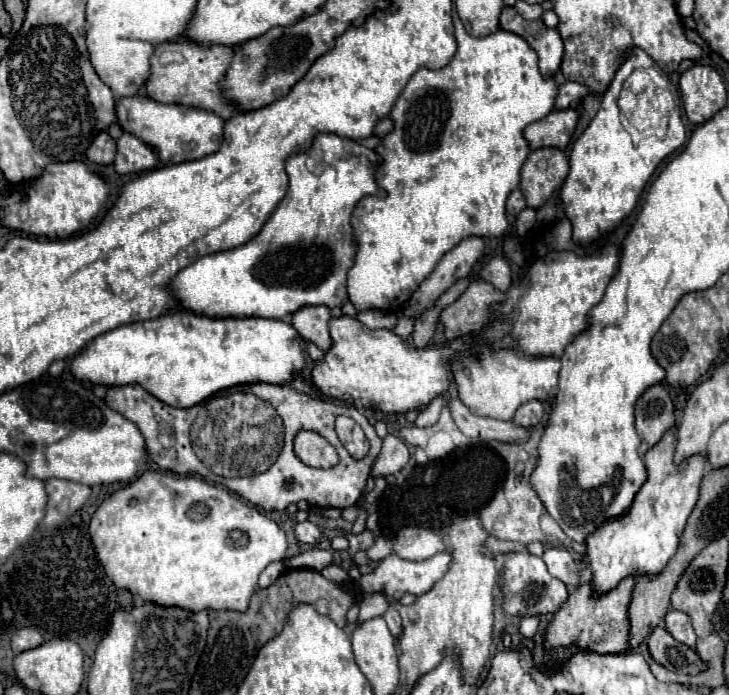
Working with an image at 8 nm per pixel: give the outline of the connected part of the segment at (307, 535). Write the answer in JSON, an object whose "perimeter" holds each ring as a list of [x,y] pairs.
{"perimeter":[[[305,520],[305,522],[299,522],[299,524],[295,526],[295,536],[297,536],[297,540],[299,540],[301,544],[313,546],[313,544],[317,544],[317,540],[321,538],[321,530],[319,530],[319,526],[317,526],[315,522]]]}

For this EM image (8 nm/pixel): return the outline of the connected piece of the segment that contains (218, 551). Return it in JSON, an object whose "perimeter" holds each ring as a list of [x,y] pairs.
{"perimeter":[[[147,470],[135,482],[131,482],[129,486],[117,490],[109,498],[105,498],[101,502],[101,506],[95,510],[95,514],[91,516],[89,536],[91,536],[91,542],[93,542],[95,554],[101,562],[101,566],[105,568],[105,574],[113,580],[113,584],[117,584],[117,588],[127,590],[133,596],[139,596],[143,602],[153,600],[153,604],[179,606],[179,608],[185,608],[189,612],[201,612],[201,610],[209,610],[209,608],[211,610],[239,610],[239,612],[245,612],[245,608],[249,606],[249,598],[253,596],[253,592],[257,588],[259,574],[265,570],[265,566],[269,562],[283,560],[285,550],[287,550],[287,540],[285,540],[283,530],[273,520],[263,516],[257,508],[253,508],[251,504],[239,500],[239,496],[209,484],[199,476],[167,476],[167,472],[155,472],[155,470]]]}

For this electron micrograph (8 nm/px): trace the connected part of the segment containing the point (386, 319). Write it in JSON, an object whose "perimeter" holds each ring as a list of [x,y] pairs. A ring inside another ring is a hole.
{"perimeter":[[[361,312],[357,316],[359,322],[363,322],[367,328],[387,328],[387,330],[393,330],[395,324],[397,324],[397,316],[391,314],[391,312]]]}

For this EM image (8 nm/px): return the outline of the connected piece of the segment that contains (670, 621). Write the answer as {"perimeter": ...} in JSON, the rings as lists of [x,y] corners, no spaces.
{"perimeter":[[[669,610],[665,616],[665,630],[681,644],[695,648],[695,630],[691,626],[691,620],[685,612]]]}

